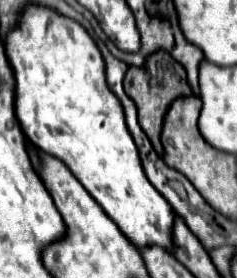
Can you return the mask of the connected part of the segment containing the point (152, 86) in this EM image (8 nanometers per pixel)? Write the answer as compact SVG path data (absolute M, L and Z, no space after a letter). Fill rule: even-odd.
M157 52L155 56L149 56L147 58L147 68L129 68L127 70L127 76L125 76L125 92L127 92L127 96L135 102L135 106L137 106L137 110L139 110L139 124L141 124L141 128L143 128L143 132L147 134L147 138L151 140L151 144L153 144L153 148L155 148L155 152L159 154L159 156L163 156L165 152L163 152L163 146L161 146L161 130L163 130L163 120L165 120L165 114L167 114L167 110L169 110L169 106L173 104L173 100L177 100L177 98L187 98L187 96L191 96L193 92L191 92L191 86L189 86L189 82L187 82L187 74L185 74L185 70L179 66L179 62L175 62L171 56L167 56L167 52ZM169 62L173 62L171 66L173 68L169 68ZM163 66L167 66L165 70L159 70L159 68L163 68ZM161 72L161 78L157 76Z

